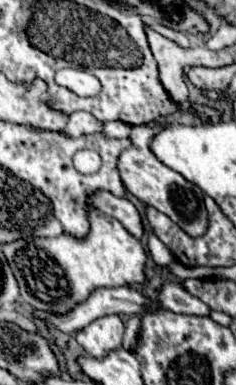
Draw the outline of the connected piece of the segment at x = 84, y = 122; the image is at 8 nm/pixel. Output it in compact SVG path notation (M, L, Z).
M75 111L75 113L71 113L69 123L63 131L65 131L65 135L77 137L77 135L83 135L83 133L97 133L101 129L103 129L103 123L99 119L95 119L91 113Z

